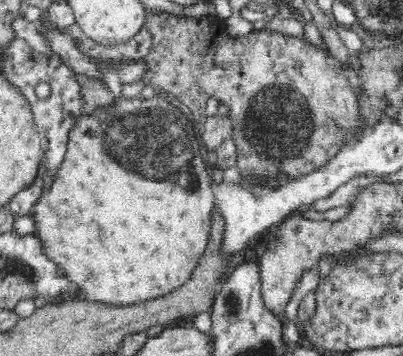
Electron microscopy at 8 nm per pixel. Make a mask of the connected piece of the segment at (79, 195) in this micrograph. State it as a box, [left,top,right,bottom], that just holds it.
[27,93,217,305]

